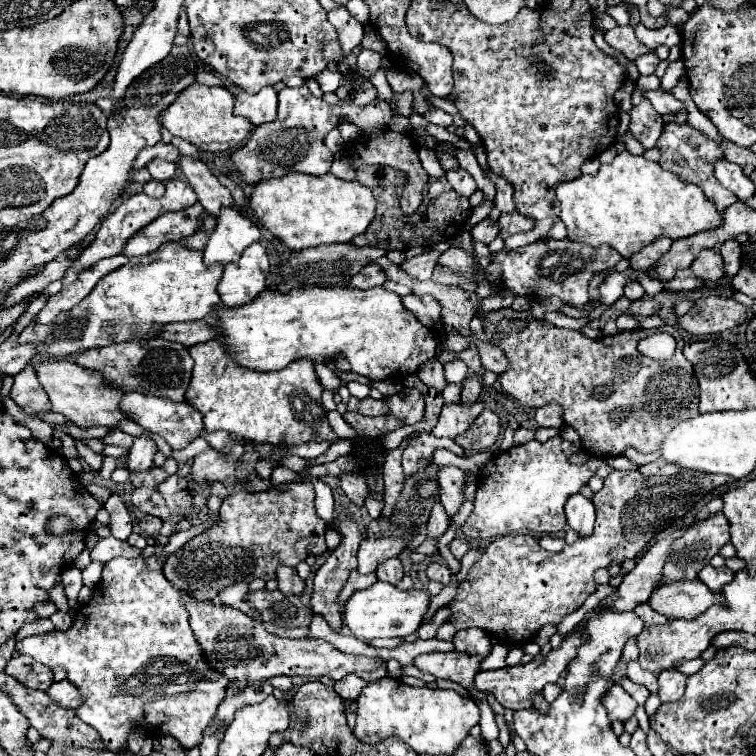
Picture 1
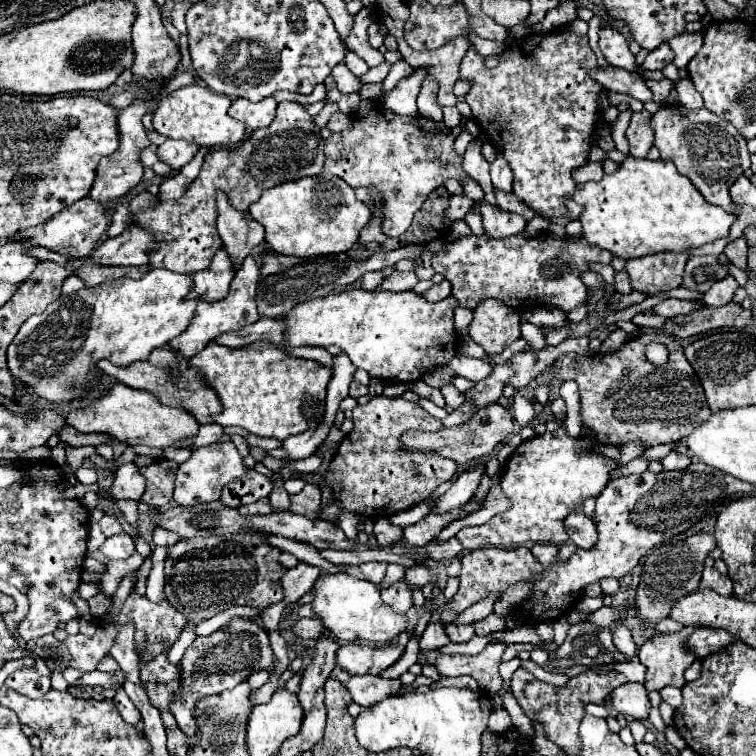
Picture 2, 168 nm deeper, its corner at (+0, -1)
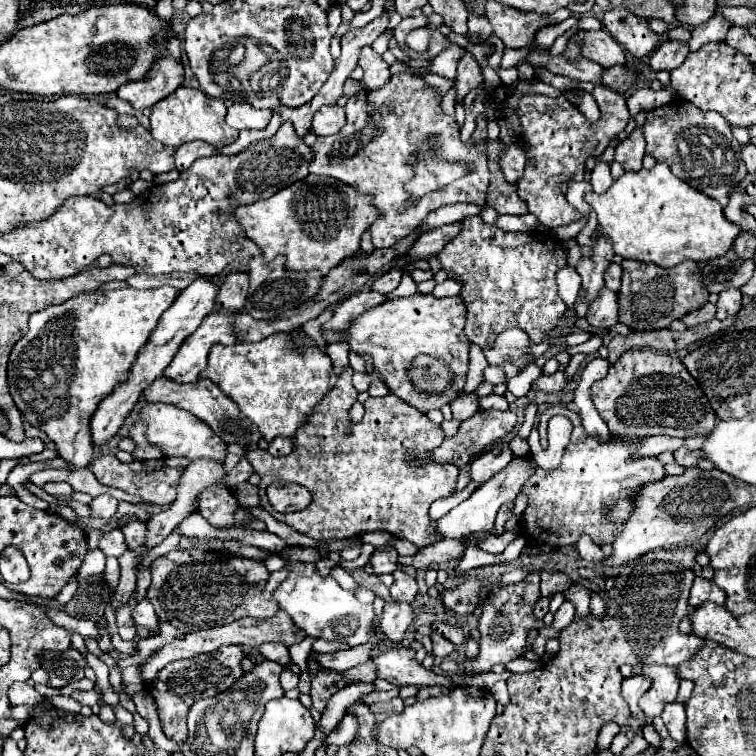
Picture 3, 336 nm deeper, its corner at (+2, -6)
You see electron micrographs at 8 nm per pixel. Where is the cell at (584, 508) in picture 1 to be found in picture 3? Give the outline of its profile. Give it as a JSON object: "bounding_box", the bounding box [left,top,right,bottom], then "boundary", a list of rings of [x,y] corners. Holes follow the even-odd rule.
{"bounding_box":[575,534,605,564],"boundary":[[[581,534],[581,536],[579,536],[575,548],[577,548],[577,554],[579,554],[583,560],[587,560],[587,562],[599,564],[599,562],[605,558],[605,554],[601,552],[601,546],[595,544],[587,534]]]}

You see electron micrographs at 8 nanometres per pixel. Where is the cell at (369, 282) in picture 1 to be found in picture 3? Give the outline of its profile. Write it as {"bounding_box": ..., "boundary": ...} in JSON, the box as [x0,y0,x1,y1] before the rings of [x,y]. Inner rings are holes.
{"bounding_box":[373,268,401,294],"boundary":[[[391,268],[389,272],[381,274],[381,276],[373,282],[373,288],[375,288],[375,290],[379,290],[379,292],[389,294],[389,292],[393,292],[393,290],[399,286],[399,280],[401,280],[401,270]]]}

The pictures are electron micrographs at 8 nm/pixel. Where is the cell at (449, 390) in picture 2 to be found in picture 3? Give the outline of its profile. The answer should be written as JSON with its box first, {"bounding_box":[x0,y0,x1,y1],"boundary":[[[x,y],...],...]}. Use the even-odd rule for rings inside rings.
{"bounding_box":[451,394,479,420],"boundary":[[[461,394],[459,398],[455,398],[451,402],[451,410],[453,410],[453,418],[455,420],[467,420],[471,418],[477,410],[479,410],[479,404],[477,404],[477,394]]]}

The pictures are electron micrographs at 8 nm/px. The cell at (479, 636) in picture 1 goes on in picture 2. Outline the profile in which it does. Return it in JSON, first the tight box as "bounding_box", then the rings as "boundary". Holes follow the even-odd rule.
{"bounding_box":[445,623,475,643],"boundary":[[[453,623],[445,625],[445,633],[447,633],[447,635],[449,635],[449,639],[451,639],[451,641],[455,641],[455,643],[469,641],[469,639],[475,635],[475,631],[473,631],[473,627],[471,627],[471,625],[453,625]]]}

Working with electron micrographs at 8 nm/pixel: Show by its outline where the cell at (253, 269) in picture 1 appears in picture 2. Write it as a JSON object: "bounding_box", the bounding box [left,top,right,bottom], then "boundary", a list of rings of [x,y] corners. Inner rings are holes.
{"bounding_box":[169,257,261,359],"boundary":[[[247,257],[243,267],[235,273],[233,277],[233,285],[229,289],[229,295],[217,303],[197,303],[197,313],[193,317],[193,325],[189,325],[189,329],[185,329],[185,333],[181,333],[181,337],[175,337],[173,341],[169,341],[169,345],[181,353],[185,353],[187,359],[191,359],[193,355],[197,355],[207,343],[211,343],[213,339],[217,339],[217,335],[221,333],[229,333],[229,331],[239,331],[241,327],[255,323],[261,315],[257,313],[257,305],[255,305],[255,293],[257,293],[257,281],[259,281],[259,267],[255,263],[253,257]]]}

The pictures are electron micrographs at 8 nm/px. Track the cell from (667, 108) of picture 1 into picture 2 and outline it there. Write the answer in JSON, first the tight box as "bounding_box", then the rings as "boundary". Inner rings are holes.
{"bounding_box":[589,67,653,101],"boundary":[[[599,67],[597,71],[589,71],[591,77],[595,77],[595,81],[605,87],[607,91],[615,91],[615,93],[625,93],[631,95],[639,101],[653,101],[653,93],[651,89],[645,85],[645,81],[641,79],[641,75],[637,73],[629,73],[625,69],[617,69],[617,67]]]}

